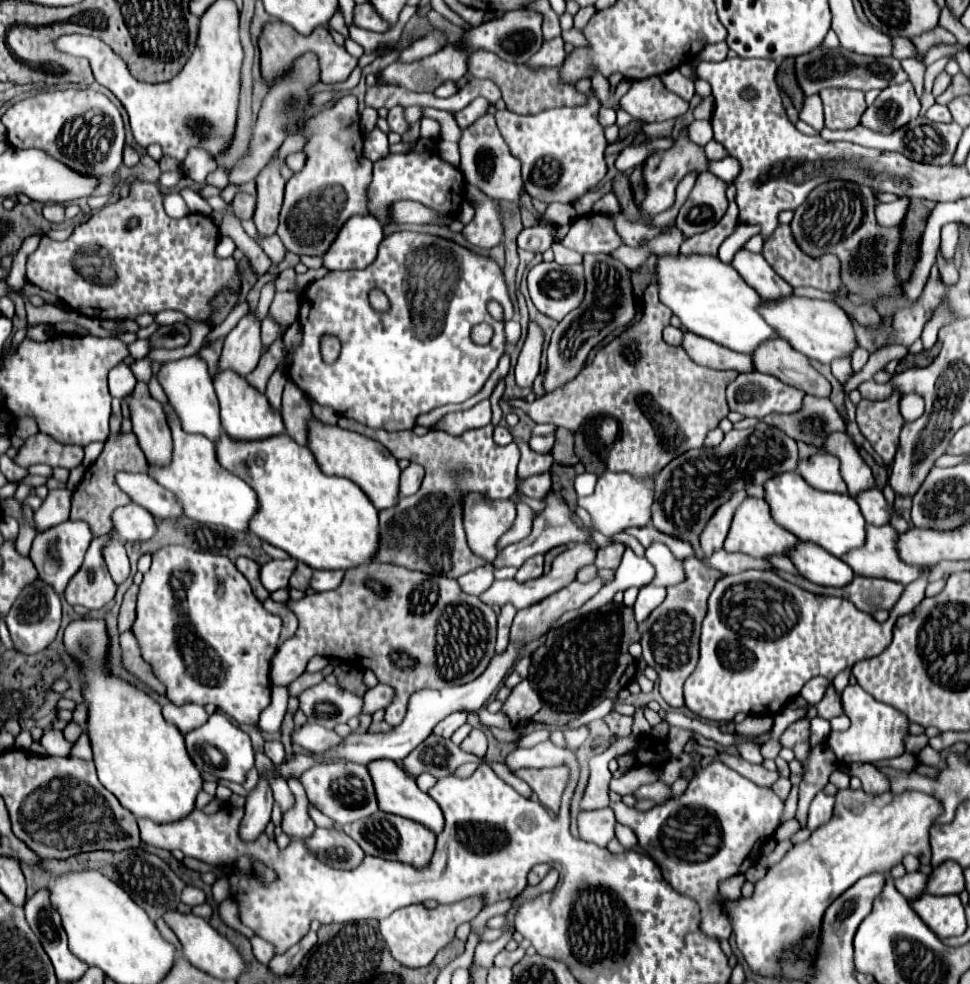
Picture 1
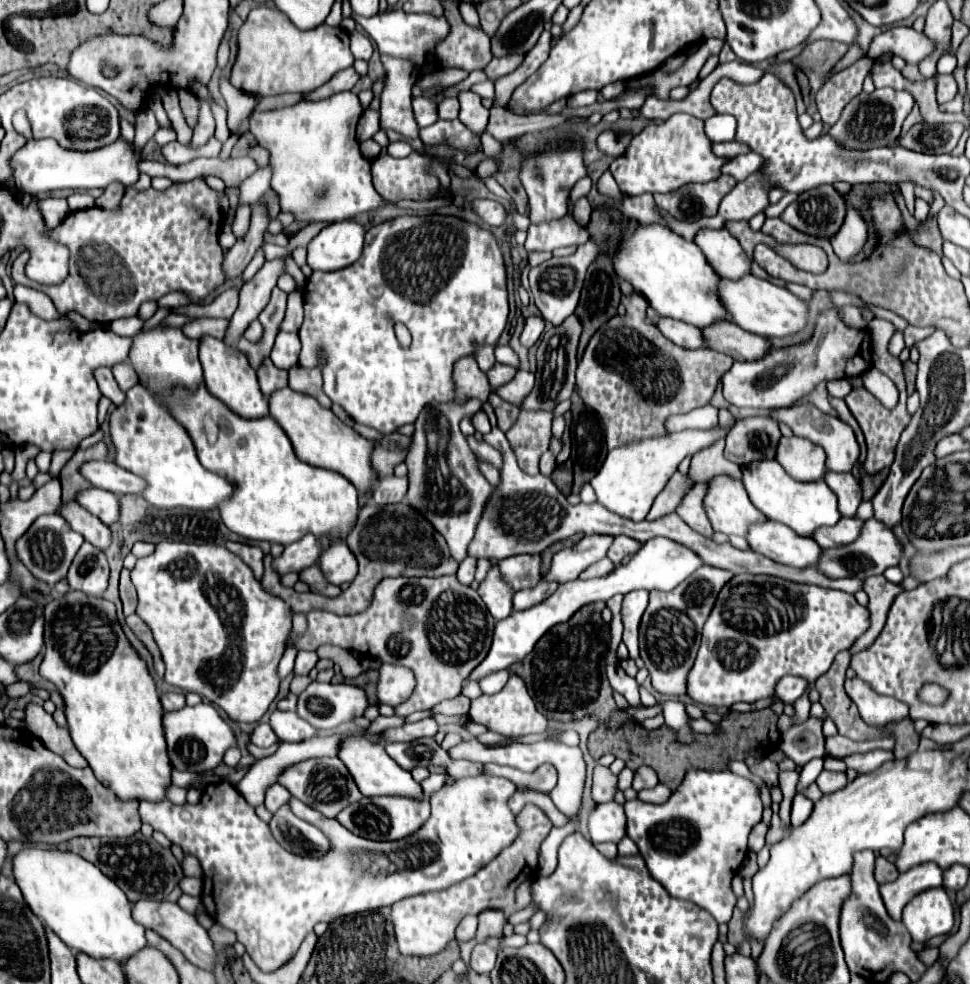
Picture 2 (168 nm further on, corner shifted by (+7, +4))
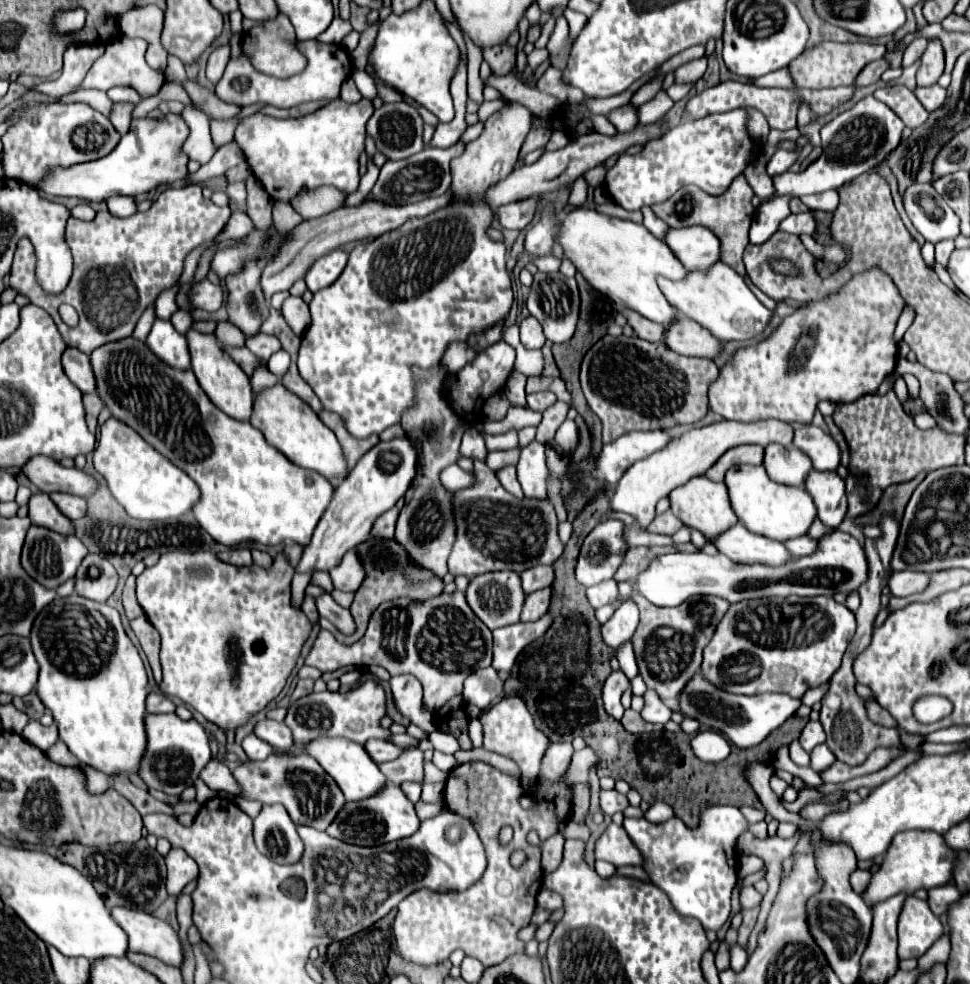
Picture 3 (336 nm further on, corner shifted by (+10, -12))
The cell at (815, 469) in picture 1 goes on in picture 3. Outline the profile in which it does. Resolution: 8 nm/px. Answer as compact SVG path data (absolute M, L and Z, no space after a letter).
M772 442L764 448L764 468L774 482L802 486L812 470L812 462L798 448L786 448Z

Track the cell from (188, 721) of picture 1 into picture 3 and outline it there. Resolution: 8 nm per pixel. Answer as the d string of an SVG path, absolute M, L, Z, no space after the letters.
M150 692L148 698L146 698L146 710L152 712L152 714L162 714L162 712L174 712L176 706L162 692Z

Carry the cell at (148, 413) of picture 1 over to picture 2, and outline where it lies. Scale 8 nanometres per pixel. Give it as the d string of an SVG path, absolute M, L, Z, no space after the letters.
M97 368L95 370L95 378L97 378L101 394L107 396L113 404L121 406L125 402L127 396L125 396L123 390L119 390L119 386L117 386L117 382L115 382L115 378L113 378L113 374L111 374L109 368Z

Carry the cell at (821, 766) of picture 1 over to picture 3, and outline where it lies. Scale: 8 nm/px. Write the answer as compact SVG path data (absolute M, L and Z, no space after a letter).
M808 722L806 728L802 730L802 736L800 736L800 744L806 752L810 752L816 744L822 744L826 742L826 734L824 734L824 728L820 722Z

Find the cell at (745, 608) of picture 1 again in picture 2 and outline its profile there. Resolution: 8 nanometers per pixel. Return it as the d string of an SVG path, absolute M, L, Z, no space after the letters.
M735 574L719 592L717 602L703 626L703 640L693 668L687 674L687 696L709 708L729 708L735 702L757 702L771 698L779 678L791 674L809 680L811 684L825 674L835 654L849 650L851 644L871 626L869 610L863 608L855 596L839 590L819 586L795 584L775 576Z

